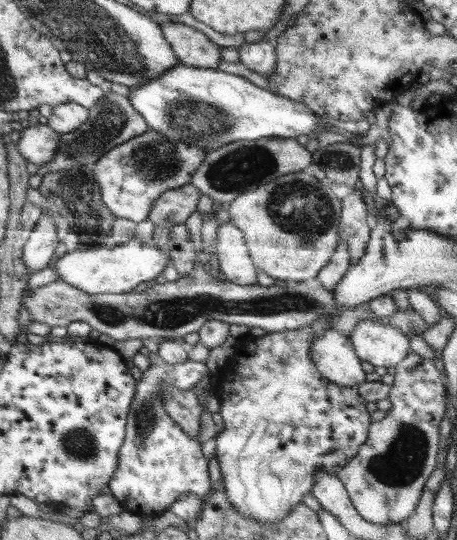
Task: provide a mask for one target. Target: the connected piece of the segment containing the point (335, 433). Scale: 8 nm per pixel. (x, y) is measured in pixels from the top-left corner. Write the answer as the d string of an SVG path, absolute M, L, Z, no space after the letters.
M322 322L300 328L297 330L287 330L283 332L267 332L262 337L248 336L239 339L234 345L234 353L227 360L226 365L221 369L216 377L220 379L220 385L214 389L216 397L221 405L221 419L225 424L225 431L219 431L216 436L215 452L217 452L217 461L219 461L219 469L221 469L221 477L223 477L223 490L227 495L227 501L231 503L233 509L239 511L239 515L243 517L253 517L259 523L275 523L281 521L283 517L287 517L299 503L302 503L307 493L311 493L315 485L315 473L325 471L329 475L336 475L347 461L353 460L359 452L359 449L368 441L371 429L371 415L365 407L365 399L359 397L357 387L329 387L331 381L323 377L321 371L317 369L313 359L310 357L310 347L312 339L330 328L327 328Z

